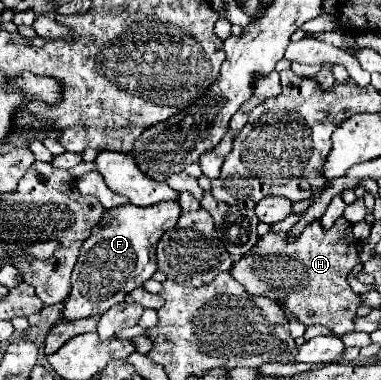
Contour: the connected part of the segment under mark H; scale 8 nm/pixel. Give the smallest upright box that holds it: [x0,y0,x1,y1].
[231,218,361,336]

